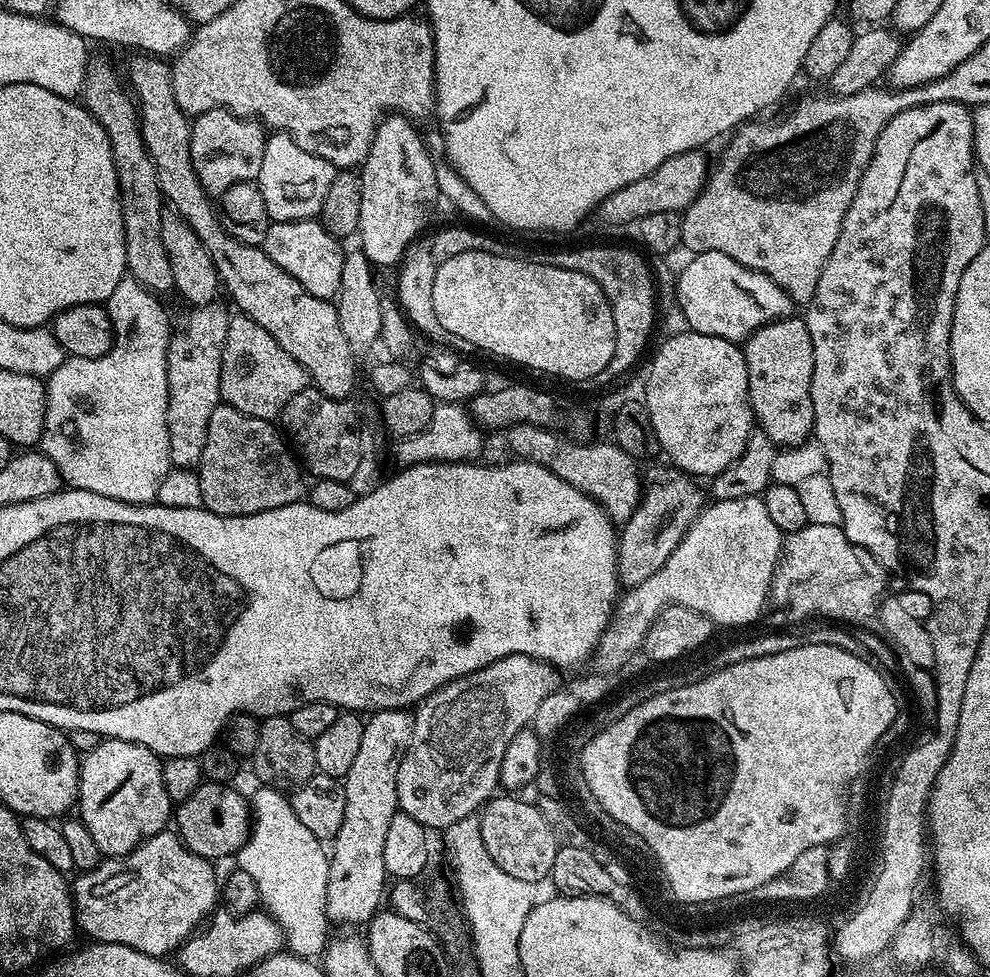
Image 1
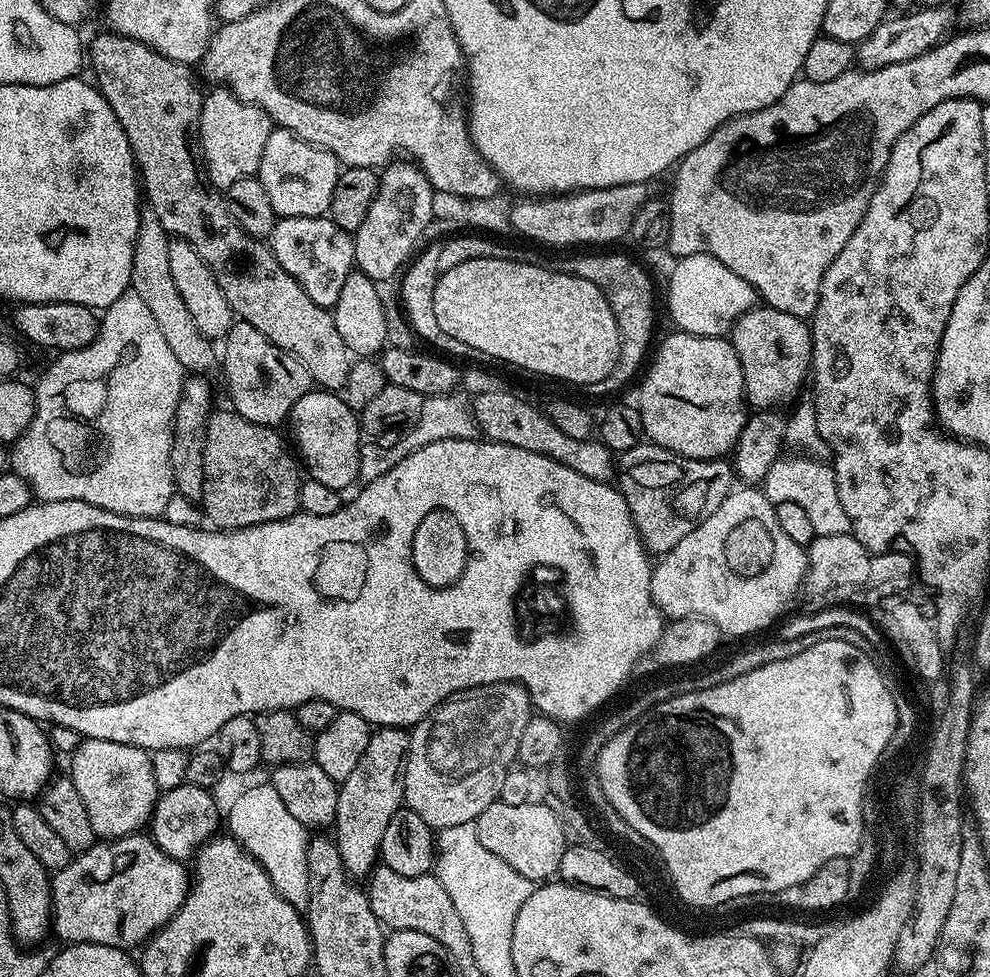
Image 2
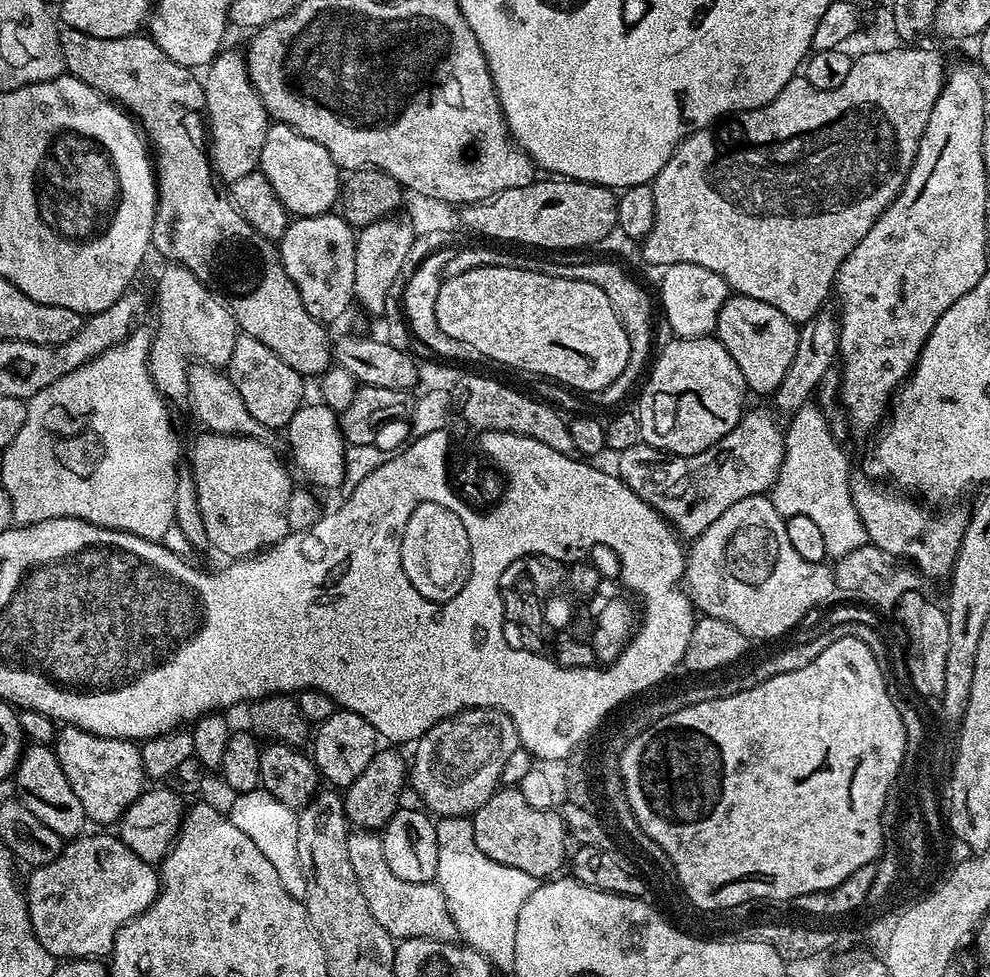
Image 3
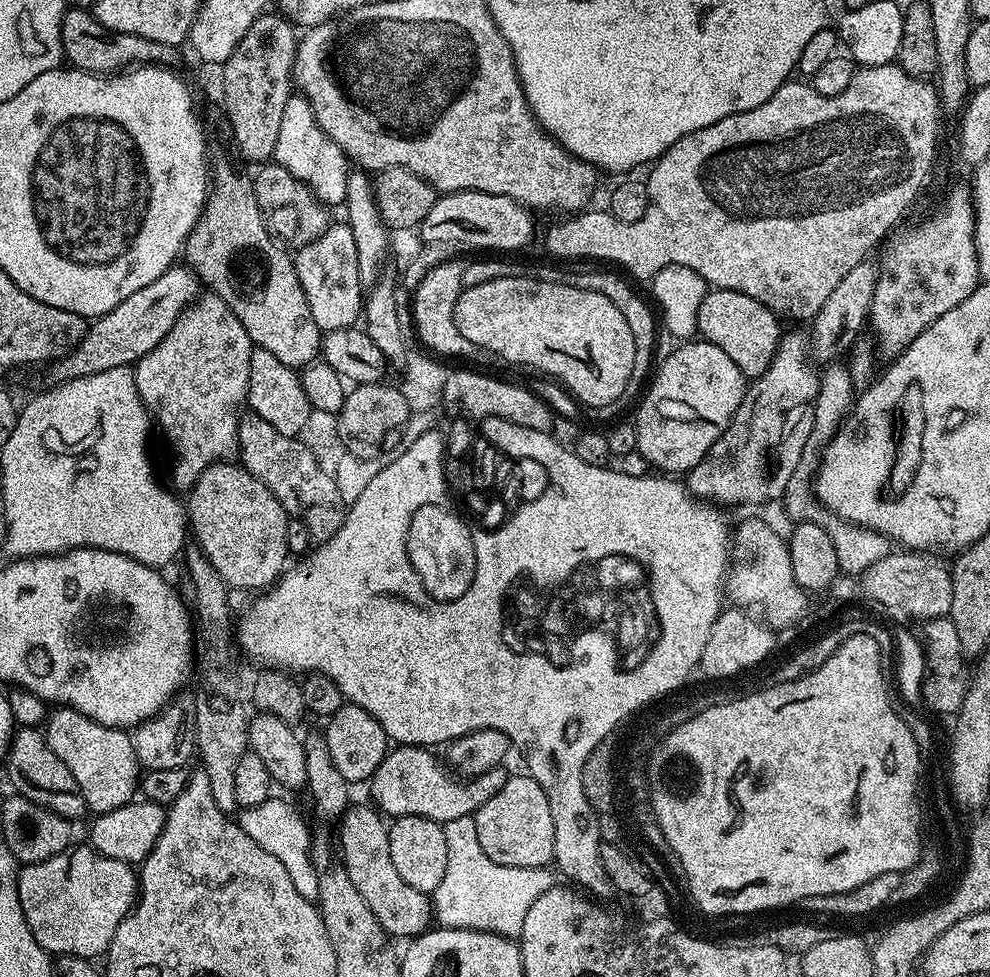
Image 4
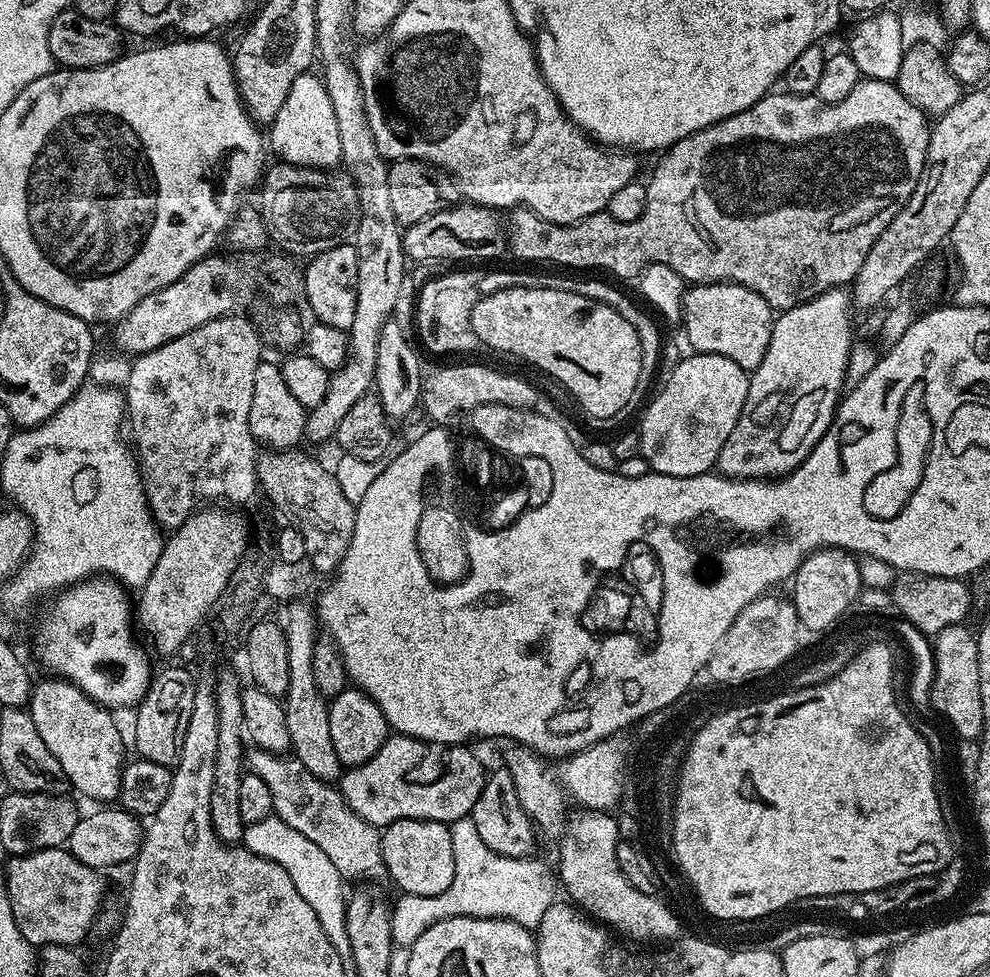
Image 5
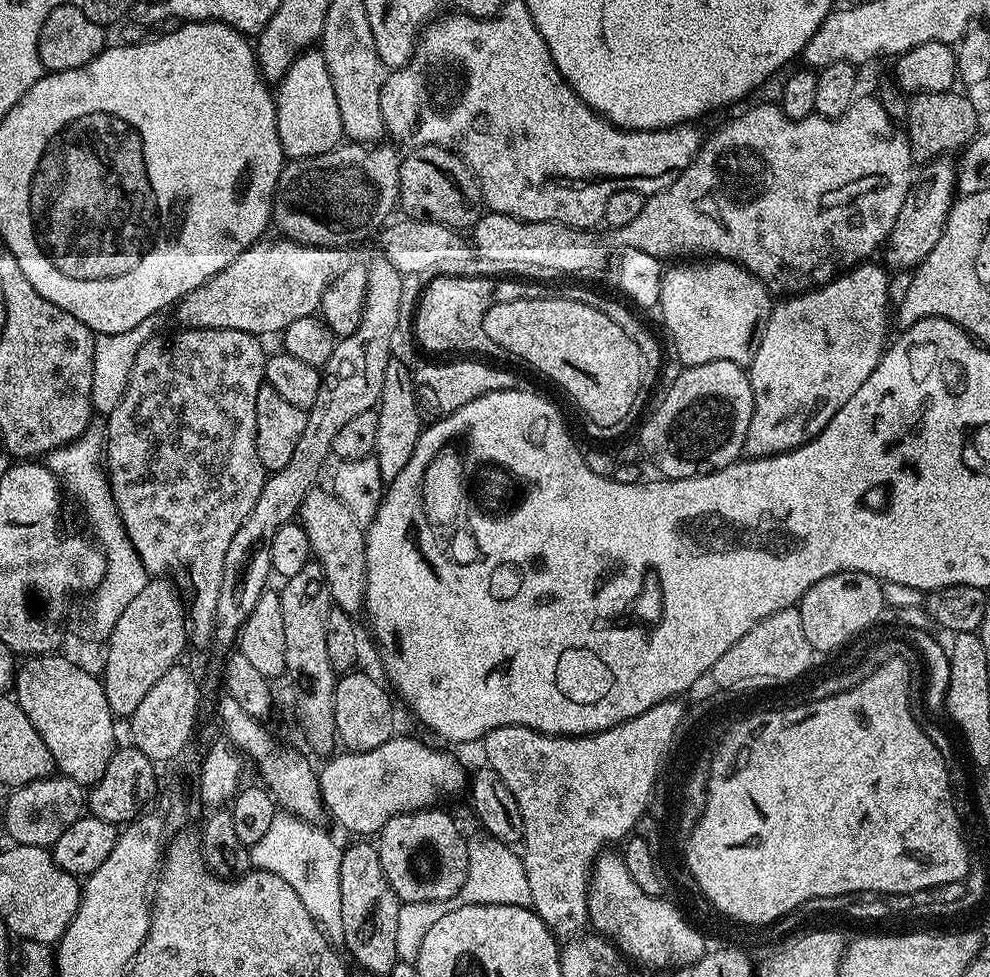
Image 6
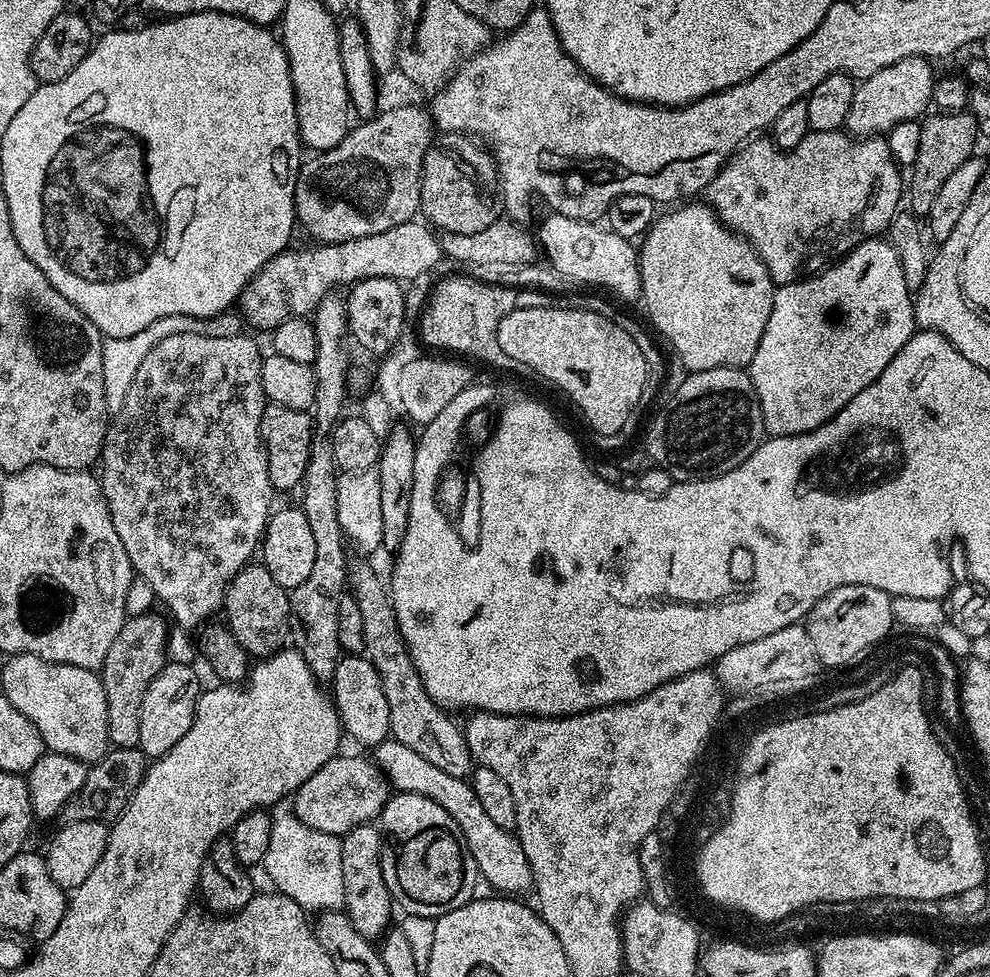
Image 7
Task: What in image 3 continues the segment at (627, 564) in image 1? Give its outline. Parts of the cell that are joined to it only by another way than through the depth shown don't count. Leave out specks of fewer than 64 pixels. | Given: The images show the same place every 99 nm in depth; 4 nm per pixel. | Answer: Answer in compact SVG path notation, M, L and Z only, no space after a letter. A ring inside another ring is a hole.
M764 408L745 411L740 417L738 426L730 430L714 446L702 450L693 456L674 456L671 452L662 452L659 448L641 442L638 446L630 446L630 450L619 453L615 471L634 494L638 494L651 508L667 518L677 533L684 538L700 536L714 518L726 514L734 502L751 496L763 496L771 489L780 463L784 457L785 429Z

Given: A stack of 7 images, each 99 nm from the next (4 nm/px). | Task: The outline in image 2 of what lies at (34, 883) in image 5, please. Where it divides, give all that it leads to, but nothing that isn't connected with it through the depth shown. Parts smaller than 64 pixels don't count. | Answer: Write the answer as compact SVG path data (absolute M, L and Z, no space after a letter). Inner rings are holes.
M133 834L97 842L90 850L73 855L65 868L51 877L52 881L52 927L51 931L65 945L101 944L125 950L143 945L153 934L164 927L182 906L188 893L190 872L181 861L170 858L157 848L151 835Z

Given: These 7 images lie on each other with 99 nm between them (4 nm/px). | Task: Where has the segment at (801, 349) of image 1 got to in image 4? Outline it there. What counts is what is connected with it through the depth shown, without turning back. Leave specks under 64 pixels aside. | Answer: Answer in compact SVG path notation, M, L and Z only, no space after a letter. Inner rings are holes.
M718 288L710 290L702 298L696 330L703 339L723 350L734 361L734 366L742 370L745 378L755 378L772 365L782 335L779 323L776 313L762 306L762 302L734 290Z

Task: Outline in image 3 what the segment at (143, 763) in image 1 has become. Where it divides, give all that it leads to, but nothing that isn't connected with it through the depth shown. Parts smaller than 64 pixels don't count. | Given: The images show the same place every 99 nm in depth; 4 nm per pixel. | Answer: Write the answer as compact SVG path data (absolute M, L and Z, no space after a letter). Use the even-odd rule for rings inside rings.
M64 726L59 729L54 747L56 757L62 762L62 770L66 770L66 778L70 778L70 786L74 786L74 794L78 794L82 810L86 810L93 825L115 825L145 791L146 777L140 749L131 740L95 736L81 728Z

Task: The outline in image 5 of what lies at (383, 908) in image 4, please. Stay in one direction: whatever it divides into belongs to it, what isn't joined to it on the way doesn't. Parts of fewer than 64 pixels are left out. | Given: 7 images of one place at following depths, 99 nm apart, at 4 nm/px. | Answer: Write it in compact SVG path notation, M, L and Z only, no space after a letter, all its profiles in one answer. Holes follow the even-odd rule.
M255 746L247 749L246 764L254 774L258 774L258 778L262 778L262 782L266 782L266 786L270 786L273 813L280 816L286 826L294 826L298 834L306 834L314 846L326 850L330 862L338 866L338 874L345 881L376 882L372 880L385 879L381 829L359 817L329 781L310 774L310 770L306 770L306 766L291 754L267 752Z

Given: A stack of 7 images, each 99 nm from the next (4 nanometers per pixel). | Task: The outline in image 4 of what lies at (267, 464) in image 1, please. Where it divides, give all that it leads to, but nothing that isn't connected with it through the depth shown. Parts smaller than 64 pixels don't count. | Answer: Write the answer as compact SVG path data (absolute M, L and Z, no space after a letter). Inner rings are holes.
M236 462L211 464L201 474L198 482L190 489L187 496L186 515L191 535L214 566L214 570L220 572L225 584L233 589L260 588L256 590L267 590L280 579L290 560L286 542L286 530L290 517L282 506L282 502L278 502L278 498L274 498L272 491L261 480Z

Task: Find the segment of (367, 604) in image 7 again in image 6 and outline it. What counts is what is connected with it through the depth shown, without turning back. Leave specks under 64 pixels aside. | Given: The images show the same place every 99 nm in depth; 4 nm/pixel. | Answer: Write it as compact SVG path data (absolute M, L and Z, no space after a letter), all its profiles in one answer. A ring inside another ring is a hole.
M317 486L306 494L300 506L298 522L306 530L306 538L310 538L312 555L315 563L320 564L326 574L328 589L335 607L353 614L364 607L366 594L366 532L362 521L336 496L335 492Z

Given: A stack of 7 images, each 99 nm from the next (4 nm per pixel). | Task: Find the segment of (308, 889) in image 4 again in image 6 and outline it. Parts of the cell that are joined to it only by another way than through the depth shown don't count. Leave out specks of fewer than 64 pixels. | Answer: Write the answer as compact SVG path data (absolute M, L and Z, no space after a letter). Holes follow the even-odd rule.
M277 811L274 822L270 822L268 831L258 842L251 844L248 850L248 863L253 869L261 868L270 874L278 874L278 878L283 878L285 882L290 882L291 888L298 894L298 898L302 898L302 906L306 906L306 910L310 910L310 918L314 918L316 923L324 930L325 936L328 938L328 943L333 946L340 946L344 943L344 935L342 934L342 889L338 874L342 874L342 848L341 845L336 845L336 840L328 832L323 832L323 827L312 824L309 820L303 820L301 816L295 816L293 812Z

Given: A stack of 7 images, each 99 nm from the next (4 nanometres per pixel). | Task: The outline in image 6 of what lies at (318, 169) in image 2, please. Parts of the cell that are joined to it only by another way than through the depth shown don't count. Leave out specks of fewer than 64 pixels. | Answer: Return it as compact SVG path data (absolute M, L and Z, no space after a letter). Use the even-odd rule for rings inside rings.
M320 51L301 52L290 70L286 70L286 74L278 81L274 95L278 138L282 142L285 157L305 160L311 156L326 154L345 139L338 98L334 98L334 86L330 82L324 55Z

